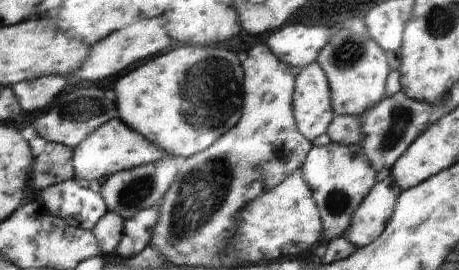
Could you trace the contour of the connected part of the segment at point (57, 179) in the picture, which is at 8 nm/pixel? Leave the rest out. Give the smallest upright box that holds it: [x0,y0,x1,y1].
[31,142,74,201]

